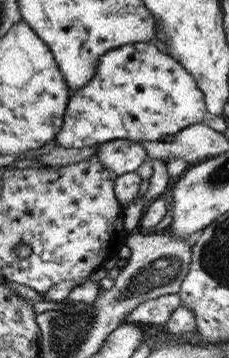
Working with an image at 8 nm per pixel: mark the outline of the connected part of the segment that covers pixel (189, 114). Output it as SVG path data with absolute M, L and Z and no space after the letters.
M149 42L124 44L123 46L103 52L103 54L101 54L101 58L99 58L99 63L97 64L93 79L89 80L85 86L81 86L79 90L75 90L75 93L70 94L65 107L65 112L63 113L61 128L54 138L55 146L62 146L63 148L81 148L82 146L90 147L97 143L104 143L113 139L127 139L128 141L137 142L143 140L159 141L163 136L167 136L167 134L175 134L186 126L202 122L207 113L203 102L203 94L201 90L197 88L193 78L176 61L177 60L173 60L173 58L171 58L167 53L165 54L160 52L155 45Z

